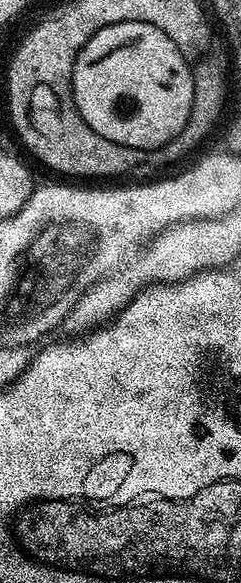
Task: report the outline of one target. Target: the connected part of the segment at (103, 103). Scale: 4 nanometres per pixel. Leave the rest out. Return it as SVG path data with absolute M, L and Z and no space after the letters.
M120 21L112 25L104 25L82 46L74 62L74 72L70 78L70 89L74 93L74 104L80 113L80 117L84 117L87 125L96 133L100 133L100 137L108 137L108 141L116 141L120 145L128 145L141 151L151 152L163 147L166 143L170 143L184 129L184 125L188 121L188 113L192 109L194 77L187 56L182 55L180 49L176 49L176 45L172 45L172 41L168 41L168 33L160 33L160 29L156 29L156 25L148 25L144 21Z

